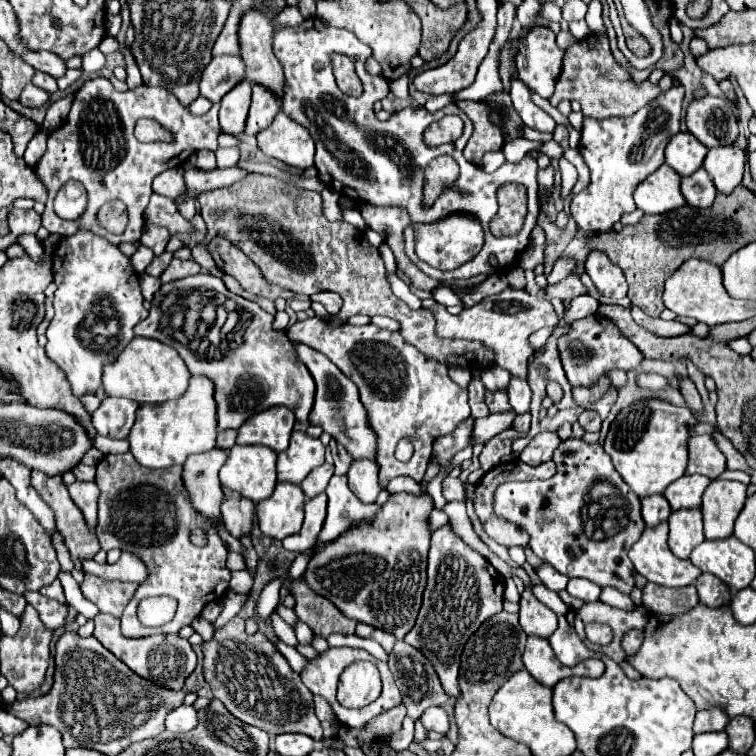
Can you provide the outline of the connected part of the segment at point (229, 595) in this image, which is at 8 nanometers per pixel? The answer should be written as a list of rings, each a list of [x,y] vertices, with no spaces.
[[[228,590],[228,592],[224,594],[224,608],[222,608],[218,620],[214,622],[214,628],[222,628],[224,622],[228,624],[228,622],[230,622],[230,620],[240,612],[240,608],[244,606],[246,600],[248,600],[246,594],[236,594],[236,592]]]

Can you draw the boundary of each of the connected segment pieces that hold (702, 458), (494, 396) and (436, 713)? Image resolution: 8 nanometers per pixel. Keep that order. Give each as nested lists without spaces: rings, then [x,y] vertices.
[[[692,436],[688,440],[688,468],[686,474],[702,474],[714,480],[718,474],[726,470],[726,458],[718,450],[712,436]]]
[[[496,390],[496,392],[486,392],[486,404],[490,408],[490,412],[508,412],[510,410],[510,404],[508,404],[508,396],[504,390]]]
[[[428,708],[422,716],[420,716],[420,722],[422,722],[422,726],[430,732],[430,730],[434,730],[434,732],[440,732],[440,734],[446,734],[448,732],[448,716],[446,716],[446,712],[442,710],[442,708]]]

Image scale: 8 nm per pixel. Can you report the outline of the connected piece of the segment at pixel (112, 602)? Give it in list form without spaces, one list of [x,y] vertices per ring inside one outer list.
[[[86,574],[84,582],[80,584],[82,594],[94,602],[100,612],[112,614],[116,618],[122,616],[128,600],[132,598],[132,594],[136,592],[138,584],[130,584],[130,582],[106,582],[94,574]]]

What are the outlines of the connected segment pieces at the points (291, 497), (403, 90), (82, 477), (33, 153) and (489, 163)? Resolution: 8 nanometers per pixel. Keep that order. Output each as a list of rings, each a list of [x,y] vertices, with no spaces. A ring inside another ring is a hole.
[[[276,484],[274,494],[268,500],[256,504],[258,526],[262,534],[284,540],[292,536],[302,526],[306,496],[296,484]]]
[[[408,75],[401,76],[400,78],[389,82],[390,94],[396,98],[408,99],[409,93],[409,79]]]
[[[80,463],[72,470],[72,472],[77,481],[92,481],[95,478],[96,467]]]
[[[40,130],[30,142],[28,142],[28,148],[24,152],[24,162],[34,168],[38,164],[38,160],[44,156],[46,152],[46,138],[48,138],[48,132],[46,130]]]
[[[500,150],[498,152],[490,152],[490,154],[484,154],[484,158],[482,158],[482,170],[484,172],[494,172],[502,164],[504,164],[504,154]]]

